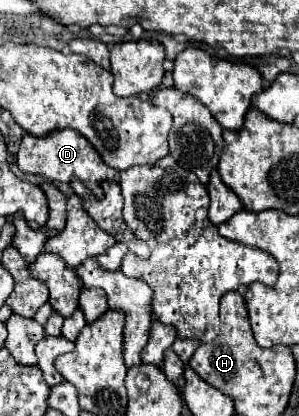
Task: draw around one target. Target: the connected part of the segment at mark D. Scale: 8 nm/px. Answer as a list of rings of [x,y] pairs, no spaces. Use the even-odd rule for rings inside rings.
[[[63,128],[53,132],[51,136],[31,136],[25,134],[17,152],[17,164],[27,174],[39,174],[51,182],[69,182],[73,176],[77,176],[91,192],[97,192],[99,184],[105,180],[115,180],[117,172],[113,168],[107,168],[97,150],[83,138],[79,132],[71,128]]]

